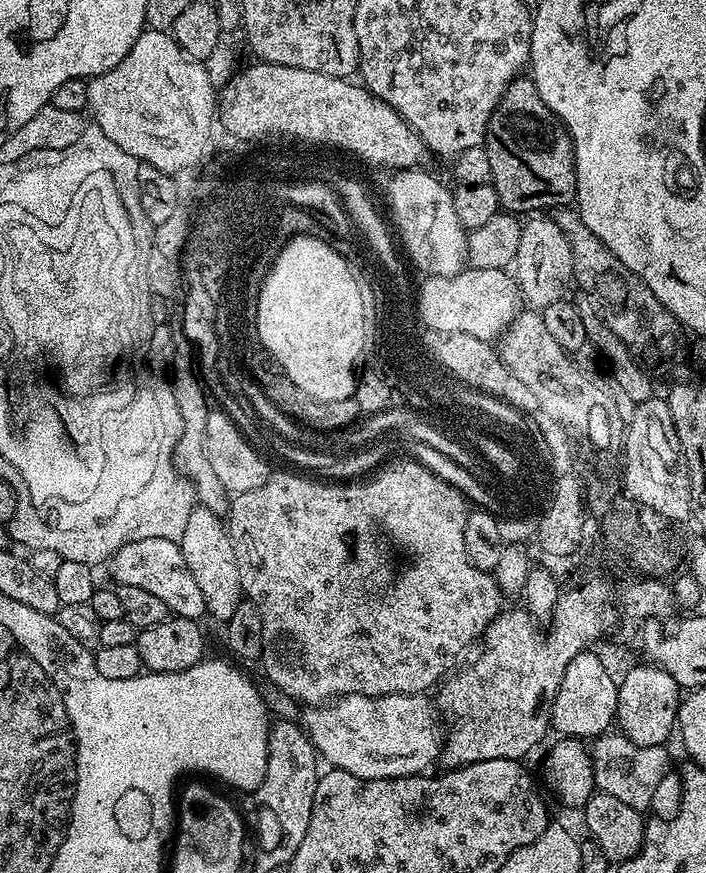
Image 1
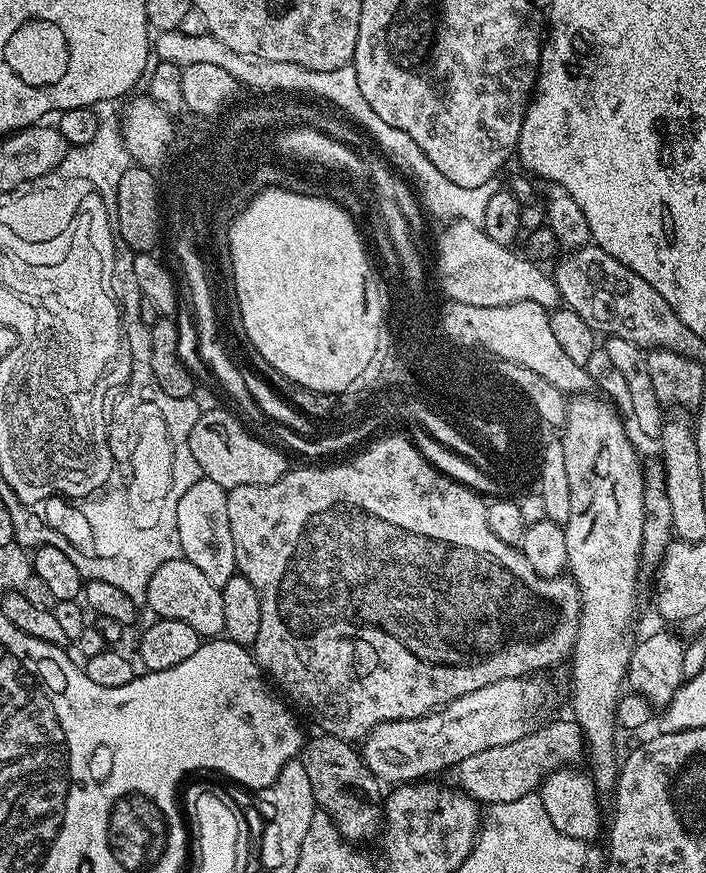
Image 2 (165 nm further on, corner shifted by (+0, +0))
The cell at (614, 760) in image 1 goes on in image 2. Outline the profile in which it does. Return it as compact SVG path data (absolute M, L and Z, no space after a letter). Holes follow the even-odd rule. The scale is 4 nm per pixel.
M550 720L526 734L526 738L518 738L518 742L506 742L506 746L482 750L482 754L474 754L466 758L466 762L456 765L455 783L460 791L484 806L505 804L536 792L541 782L559 768L579 765L580 755L586 752L586 741L575 720Z

